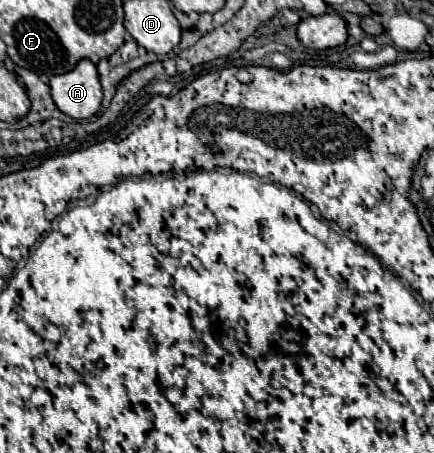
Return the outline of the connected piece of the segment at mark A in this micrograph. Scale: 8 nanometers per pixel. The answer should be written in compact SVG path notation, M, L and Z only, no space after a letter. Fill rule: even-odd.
M80 60L74 70L52 76L48 86L58 110L70 118L90 118L100 108L102 86L90 60Z

